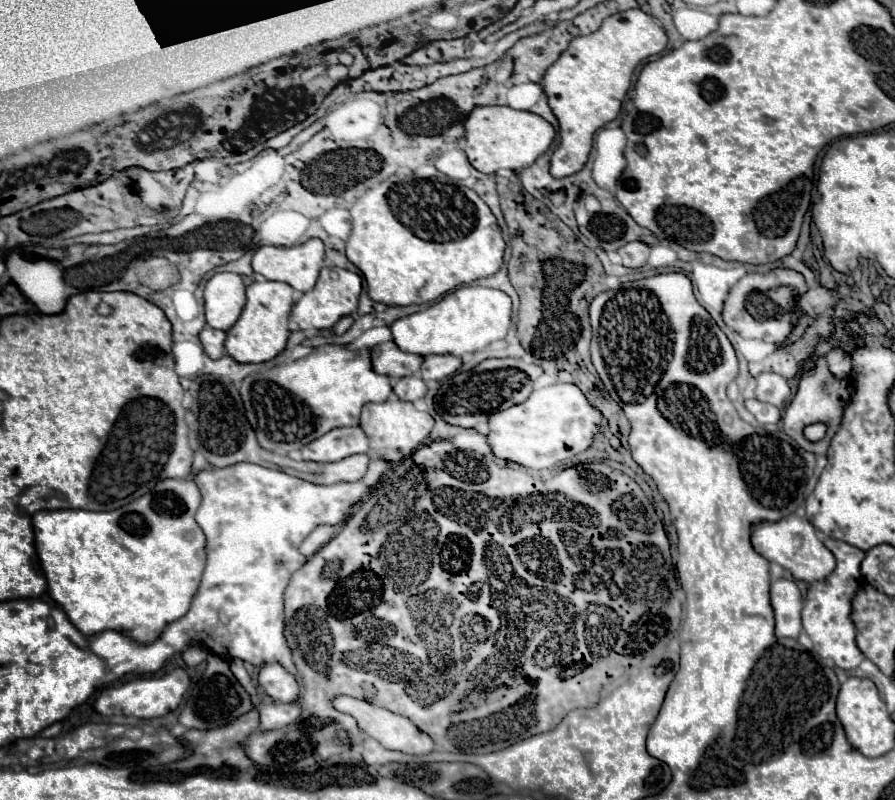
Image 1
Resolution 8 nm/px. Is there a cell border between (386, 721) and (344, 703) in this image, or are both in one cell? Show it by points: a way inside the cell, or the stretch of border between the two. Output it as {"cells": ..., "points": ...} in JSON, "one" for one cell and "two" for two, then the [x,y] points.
{"cells":"one","points":[[365,709]]}

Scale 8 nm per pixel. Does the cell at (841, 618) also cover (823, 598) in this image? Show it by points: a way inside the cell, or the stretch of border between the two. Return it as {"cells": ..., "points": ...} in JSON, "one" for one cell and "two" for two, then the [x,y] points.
{"cells":"one","points":[[840,611]]}

